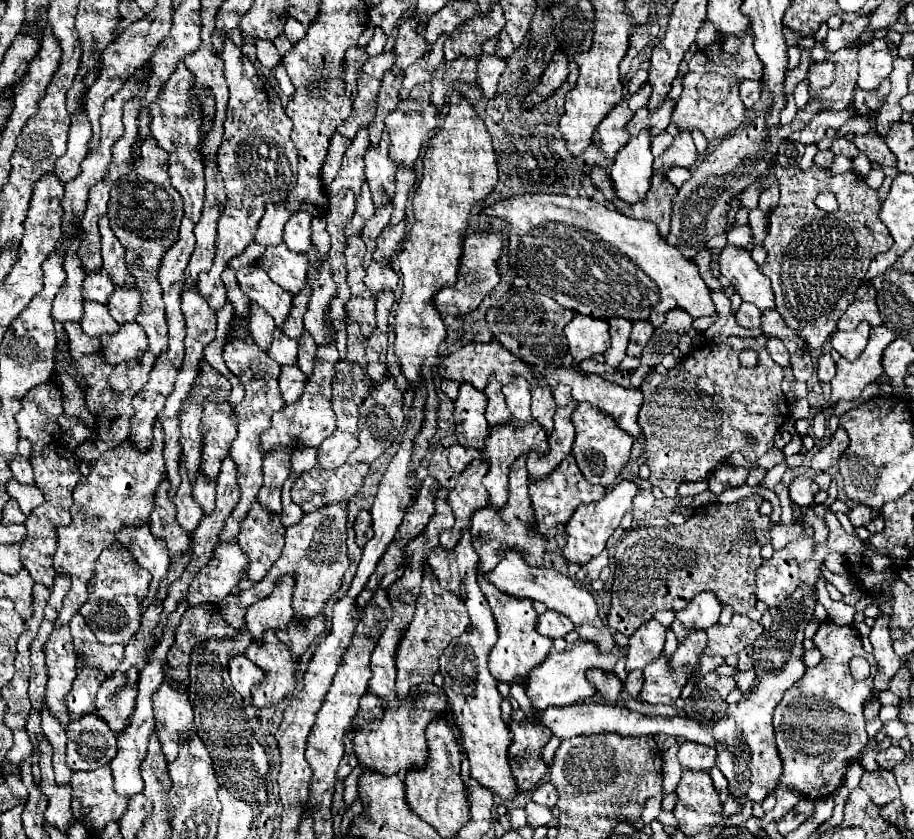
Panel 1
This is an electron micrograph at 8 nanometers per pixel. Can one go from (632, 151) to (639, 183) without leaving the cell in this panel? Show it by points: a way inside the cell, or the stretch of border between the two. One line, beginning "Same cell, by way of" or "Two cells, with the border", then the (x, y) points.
Same cell, by way of (632, 167)

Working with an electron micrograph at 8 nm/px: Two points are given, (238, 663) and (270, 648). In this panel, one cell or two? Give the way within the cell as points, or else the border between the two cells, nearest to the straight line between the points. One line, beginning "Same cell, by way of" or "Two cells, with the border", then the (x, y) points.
Two cells, with the border (244, 653), (246, 658), (249, 658), (256, 666), (264, 670), (265, 674), (261, 682), (252, 686), (250, 702)

